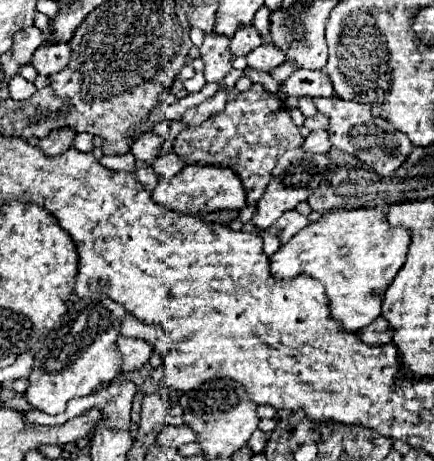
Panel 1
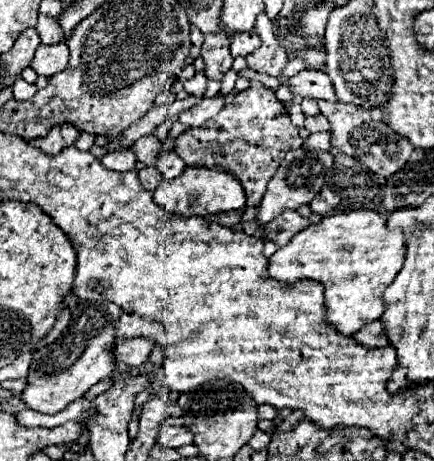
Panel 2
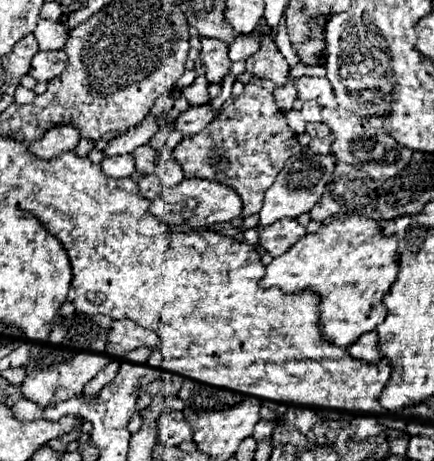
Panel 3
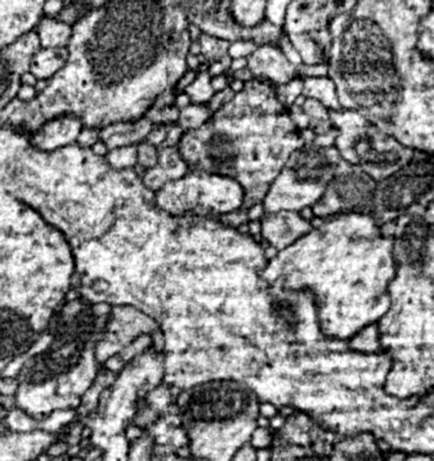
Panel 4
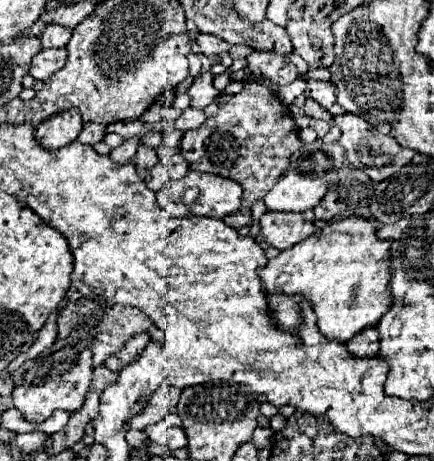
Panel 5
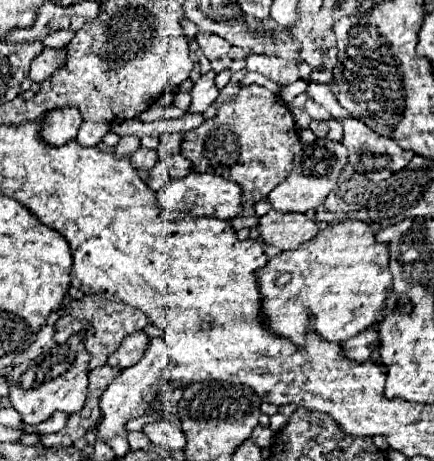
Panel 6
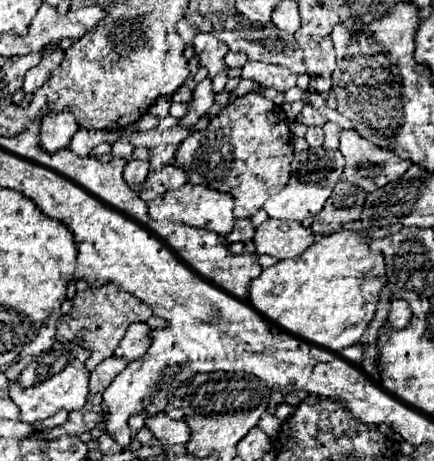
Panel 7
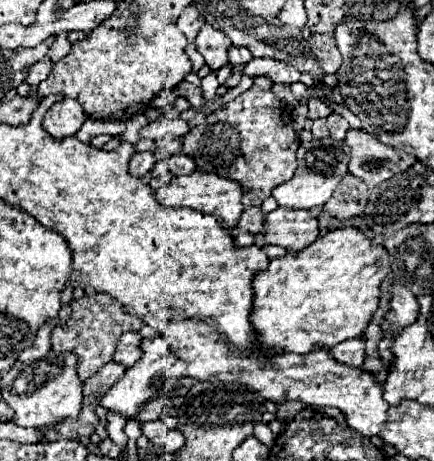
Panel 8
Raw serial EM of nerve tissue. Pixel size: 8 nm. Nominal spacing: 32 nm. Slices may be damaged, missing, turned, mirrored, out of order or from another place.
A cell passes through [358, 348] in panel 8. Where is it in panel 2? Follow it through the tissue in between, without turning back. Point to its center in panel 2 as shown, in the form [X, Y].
[372, 337]

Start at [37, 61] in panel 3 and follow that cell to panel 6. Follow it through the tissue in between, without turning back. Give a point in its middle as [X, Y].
[44, 66]

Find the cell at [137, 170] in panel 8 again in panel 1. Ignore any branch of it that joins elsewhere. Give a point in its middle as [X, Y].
[147, 148]

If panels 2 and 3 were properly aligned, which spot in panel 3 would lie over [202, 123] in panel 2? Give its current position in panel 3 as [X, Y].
[200, 129]

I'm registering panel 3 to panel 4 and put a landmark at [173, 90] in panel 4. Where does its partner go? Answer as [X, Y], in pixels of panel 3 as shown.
[171, 95]

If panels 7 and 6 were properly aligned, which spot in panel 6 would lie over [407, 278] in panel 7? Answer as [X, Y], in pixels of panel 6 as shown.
[411, 271]

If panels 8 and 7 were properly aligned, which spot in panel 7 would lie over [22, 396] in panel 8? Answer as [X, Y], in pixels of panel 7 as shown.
[25, 391]

